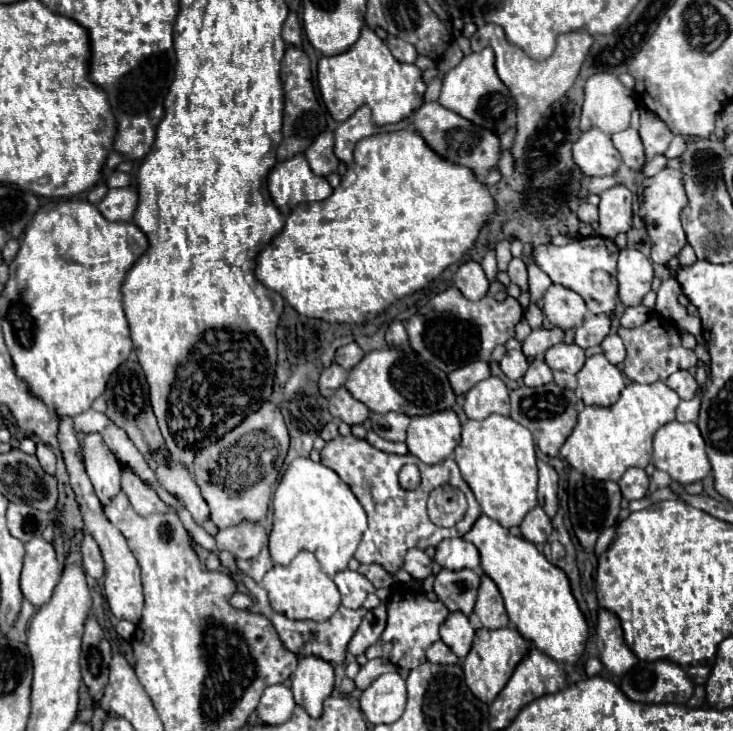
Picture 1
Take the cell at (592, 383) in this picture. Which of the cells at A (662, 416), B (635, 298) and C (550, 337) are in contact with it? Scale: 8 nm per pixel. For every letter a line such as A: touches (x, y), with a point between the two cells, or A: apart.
A: touches (617, 399)
B: apart
C: apart

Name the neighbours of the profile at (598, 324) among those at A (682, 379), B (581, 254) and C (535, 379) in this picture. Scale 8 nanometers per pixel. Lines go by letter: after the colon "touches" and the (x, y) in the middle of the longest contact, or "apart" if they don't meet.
A: apart
B: touches (599, 313)
C: apart

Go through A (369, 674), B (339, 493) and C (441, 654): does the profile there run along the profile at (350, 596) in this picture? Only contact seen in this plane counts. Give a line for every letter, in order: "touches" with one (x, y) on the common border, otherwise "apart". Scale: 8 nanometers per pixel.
A: apart
B: touches (339, 571)
C: apart

